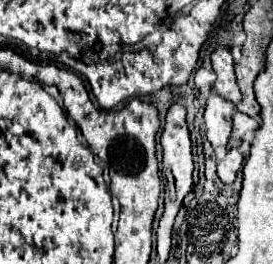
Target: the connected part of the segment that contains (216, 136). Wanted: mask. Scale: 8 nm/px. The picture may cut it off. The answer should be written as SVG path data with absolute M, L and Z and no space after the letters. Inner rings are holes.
M210 93L204 107L204 121L206 121L206 137L212 143L212 147L226 145L232 131L232 113L236 111L236 105L232 101L226 101L224 97L218 97L218 93Z

